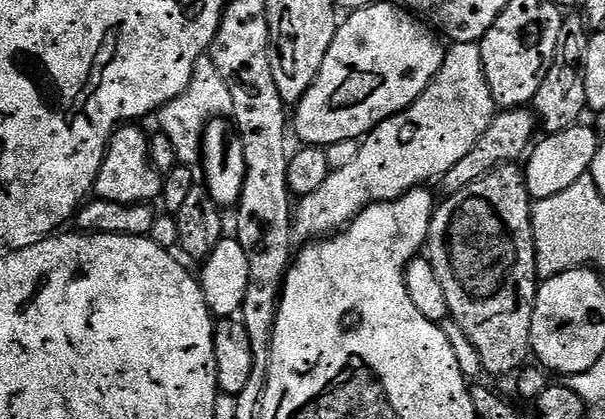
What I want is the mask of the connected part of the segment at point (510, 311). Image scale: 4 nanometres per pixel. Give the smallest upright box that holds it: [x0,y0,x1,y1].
[426,164,538,375]

